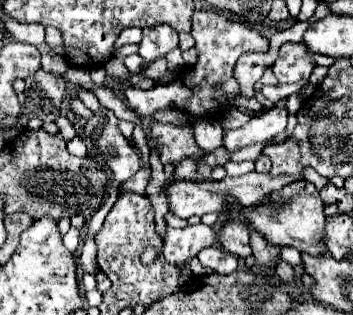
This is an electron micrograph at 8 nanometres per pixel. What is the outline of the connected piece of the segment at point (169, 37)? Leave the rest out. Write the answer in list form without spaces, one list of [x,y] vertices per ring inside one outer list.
[[[154,25],[142,29],[144,37],[140,41],[140,57],[146,63],[152,63],[158,57],[164,57],[170,49],[178,47],[178,33],[170,25]]]

